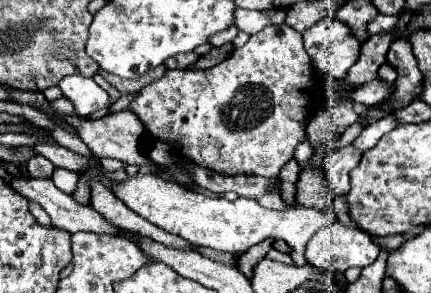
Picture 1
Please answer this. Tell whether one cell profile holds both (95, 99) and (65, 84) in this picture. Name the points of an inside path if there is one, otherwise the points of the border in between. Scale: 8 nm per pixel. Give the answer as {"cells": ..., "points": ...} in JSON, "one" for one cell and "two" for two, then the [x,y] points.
{"cells":"one","points":[[77,86]]}

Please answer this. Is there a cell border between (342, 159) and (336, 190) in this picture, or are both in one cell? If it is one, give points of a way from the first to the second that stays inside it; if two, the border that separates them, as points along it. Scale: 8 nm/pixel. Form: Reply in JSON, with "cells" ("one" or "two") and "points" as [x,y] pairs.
{"cells":"one","points":[[335,182]]}

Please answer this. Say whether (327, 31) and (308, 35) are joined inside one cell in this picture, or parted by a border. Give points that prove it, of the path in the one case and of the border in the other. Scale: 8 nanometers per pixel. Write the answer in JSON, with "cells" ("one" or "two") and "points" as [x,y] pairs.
{"cells":"one","points":[[318,35]]}

